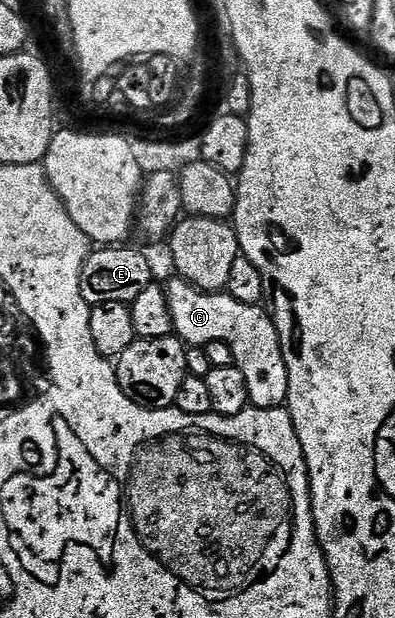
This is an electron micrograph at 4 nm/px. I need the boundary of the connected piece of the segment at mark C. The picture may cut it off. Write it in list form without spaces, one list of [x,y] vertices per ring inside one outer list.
[[[174,279],[166,282],[165,288],[169,299],[169,311],[173,315],[174,336],[178,337],[188,347],[206,347],[214,341],[223,341],[231,349],[231,360],[245,375],[245,383],[249,383],[249,399],[257,409],[277,409],[287,404],[289,379],[285,359],[281,351],[281,343],[277,335],[275,322],[271,320],[270,312],[262,304],[250,305],[233,299],[230,293],[203,293],[193,287],[188,281]]]

